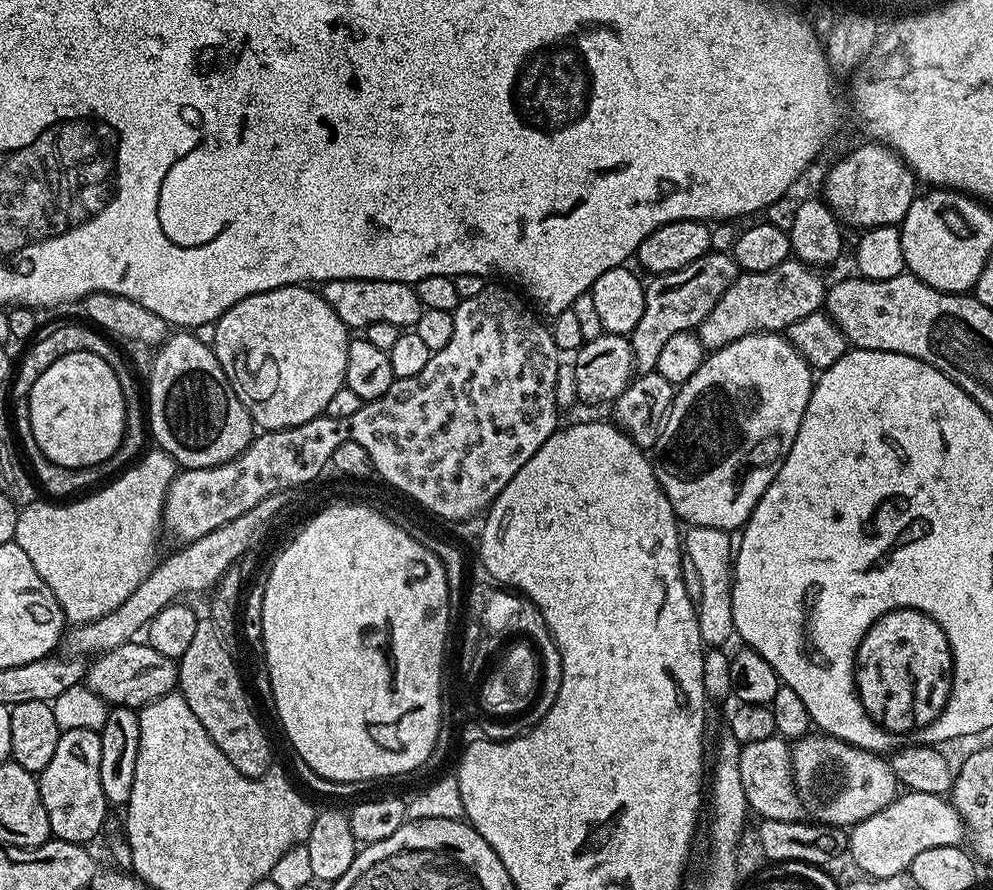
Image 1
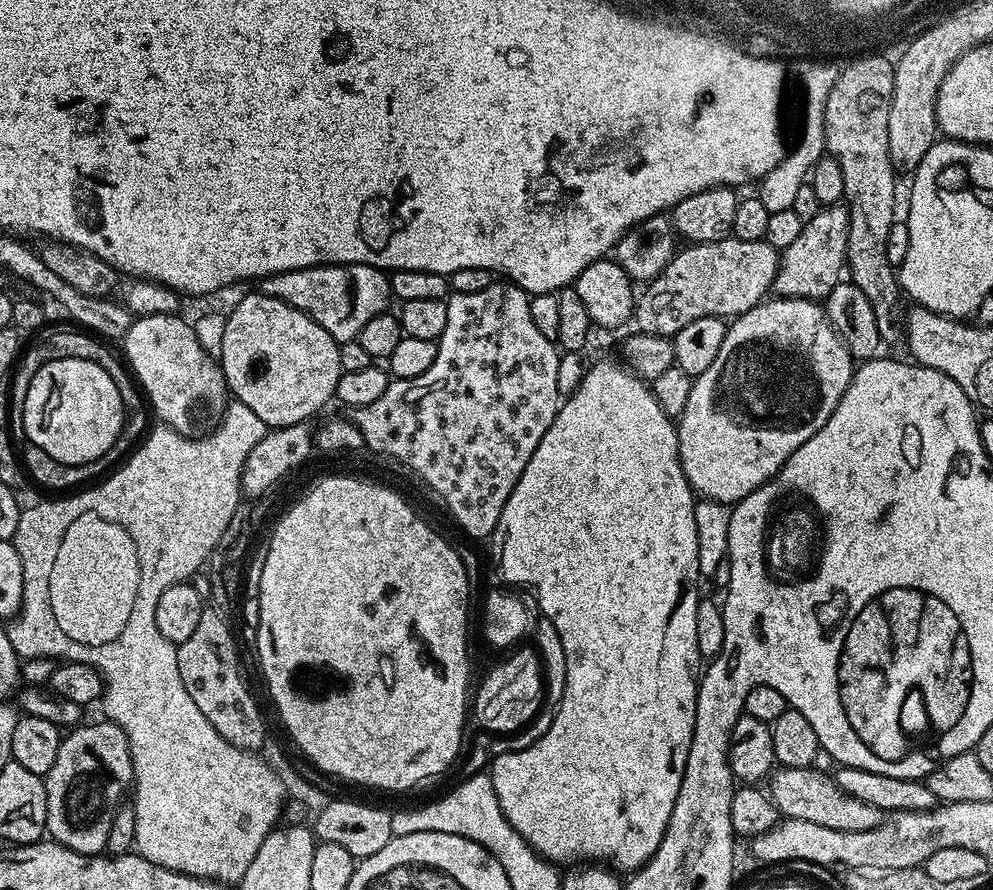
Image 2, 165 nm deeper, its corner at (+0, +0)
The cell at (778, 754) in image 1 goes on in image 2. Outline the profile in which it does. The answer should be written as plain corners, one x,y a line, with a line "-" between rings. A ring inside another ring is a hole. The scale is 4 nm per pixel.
816,766
808,768
785,768
777,767
771,773
772,790
770,797
781,817
790,820
801,820
802,822
818,822
818,826
830,826
830,830
846,830
847,832
857,832
858,830
874,830
878,825
883,824
886,814
878,810
878,806
870,806
867,802
862,802
852,795
846,794
836,785
835,779
824,772
819,772

